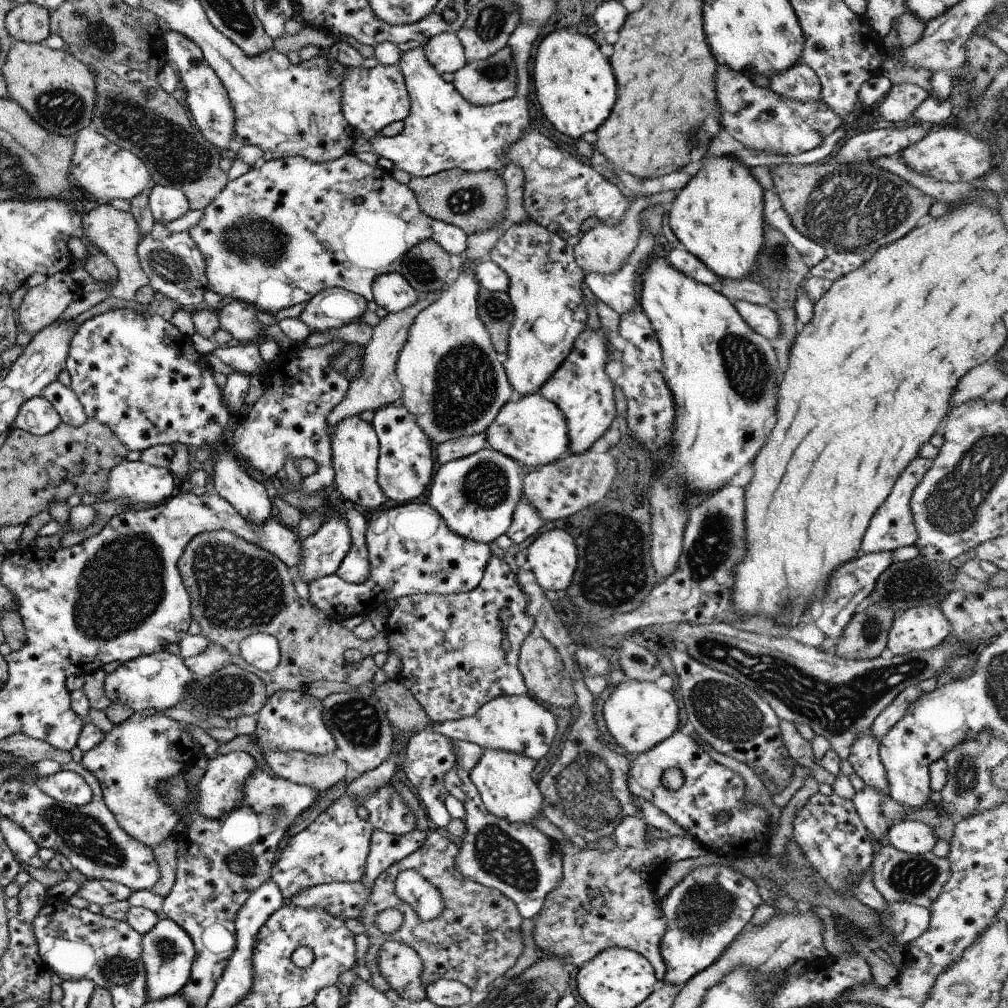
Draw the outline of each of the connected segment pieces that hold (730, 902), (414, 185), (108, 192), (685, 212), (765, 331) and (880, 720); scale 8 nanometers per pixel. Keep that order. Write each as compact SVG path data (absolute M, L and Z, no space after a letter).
M702 866L692 870L680 884L676 884L666 896L660 900L662 914L666 918L666 934L660 940L660 954L666 965L666 974L662 982L680 986L699 972L714 964L728 945L740 935L754 916L756 908L763 902L755 882L750 878L734 872L727 866Z
M450 169L427 177L412 177L407 185L420 201L424 216L458 226L467 235L490 230L500 220L506 220L506 187L502 176L492 170L468 172Z
M84 128L74 137L74 154L70 166L70 181L78 192L87 192L98 200L134 199L146 188L155 186L149 168L133 152L112 144L99 132Z
M704 156L702 160L702 166L699 168L698 172L692 176L692 180L681 188L676 194L676 198L672 200L672 208L668 211L669 217L669 225L672 229L672 232L676 235L676 238L679 240L679 244L683 246L690 254L694 254L696 258L700 258L702 262L708 269L711 270L712 273L717 274L717 276L722 280L724 278L732 278L732 280L742 280L742 278L750 278L752 270L754 269L756 272L756 268L758 266L759 257L763 252L764 248L764 188L760 182L756 180L754 175L751 173L751 168L748 166L744 166L740 160L736 160L736 158L730 156Z
M736 301L733 305L744 319L744 322L758 334L769 340L774 340L774 338L780 336L778 314L769 306L748 301Z
M938 676L920 682L920 684L916 684L916 686L909 686L906 690L898 694L898 696L882 710L882 714L876 718L874 724L871 726L872 732L874 732L876 738L878 738L878 744L882 742L884 734L906 714L906 710L908 710L908 706L910 706L912 702L916 702L922 694L926 694L926 691L932 692L936 687L938 687Z

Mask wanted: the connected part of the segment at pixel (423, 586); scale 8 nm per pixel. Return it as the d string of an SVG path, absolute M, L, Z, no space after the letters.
M412 501L384 510L379 509L368 516L367 523L366 542L370 576L364 582L349 583L334 573L316 578L308 585L308 602L316 610L324 612L326 616L338 622L358 616L363 618L367 616L368 612L380 608L385 602L402 598L402 596L412 594L442 594L444 596L444 594L470 592L480 584L485 568L488 566L488 560L492 556L488 544L474 542L474 540L454 534L444 522L444 518L428 503Z

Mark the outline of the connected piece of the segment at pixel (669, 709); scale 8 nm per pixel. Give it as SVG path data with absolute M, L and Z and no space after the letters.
M631 679L618 684L614 692L606 700L606 704L604 704L604 724L608 728L610 742L614 740L614 746L620 747L623 751L630 754L642 754L654 748L654 746L660 744L663 740L670 738L670 736L679 730L678 716L680 716L680 708L676 704L672 692L663 690L655 682L646 682L646 680L640 682Z

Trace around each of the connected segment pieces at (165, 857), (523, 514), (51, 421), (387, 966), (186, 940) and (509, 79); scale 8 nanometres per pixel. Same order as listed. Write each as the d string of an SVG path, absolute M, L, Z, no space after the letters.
M166 838L160 846L154 848L154 858L160 868L160 878L152 886L151 891L163 899L170 893L176 879L176 852L178 852L178 841L174 838Z
M522 497L518 502L518 506L514 508L512 524L506 531L506 535L514 544L520 544L520 542L536 536L542 526L542 522L544 520L538 514L538 510L526 498Z
M40 396L27 400L20 407L14 428L31 432L33 435L45 435L52 432L60 423L61 418L56 408Z
M384 942L378 950L378 968L390 988L409 1001L426 999L426 992L420 976L423 964L419 954L404 942Z
M166 918L158 920L150 932L142 935L140 944L142 944L142 962L146 970L148 1002L180 993L190 978L191 966L196 954L195 944L190 940L190 936L176 922Z
M506 45L500 52L486 60L476 60L476 62L467 62L464 68L453 73L454 88L460 93L464 100L468 100L474 106L490 106L498 104L503 100L514 98L516 91L516 64L512 58L512 50Z

